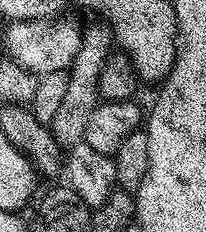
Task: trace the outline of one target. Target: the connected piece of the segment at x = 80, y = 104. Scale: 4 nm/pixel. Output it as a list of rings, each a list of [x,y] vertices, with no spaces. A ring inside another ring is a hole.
[[[98,21],[98,23],[92,23],[89,27],[83,28],[80,48],[74,57],[68,75],[66,97],[62,97],[62,105],[58,105],[54,113],[54,121],[50,124],[52,136],[55,137],[61,148],[67,149],[76,143],[84,142],[86,120],[90,117],[90,113],[94,113],[96,104],[101,102],[100,74],[110,54],[108,46],[112,47],[113,43],[113,33],[106,22]]]

